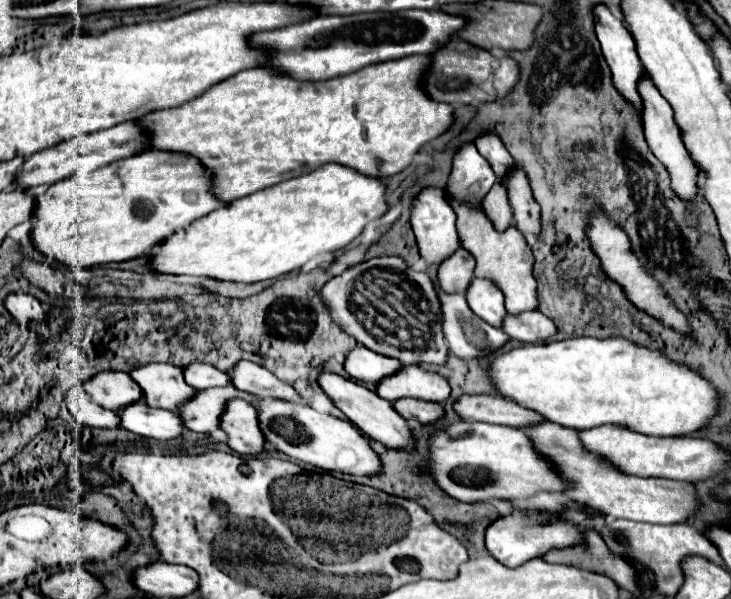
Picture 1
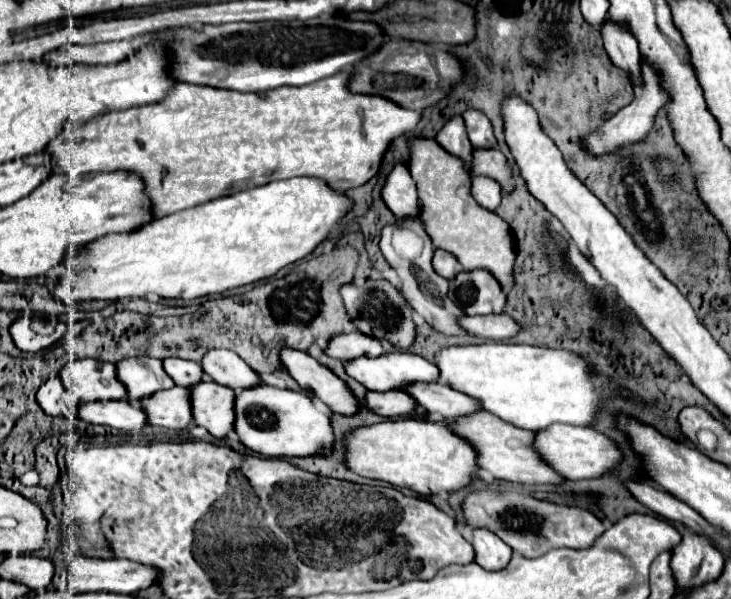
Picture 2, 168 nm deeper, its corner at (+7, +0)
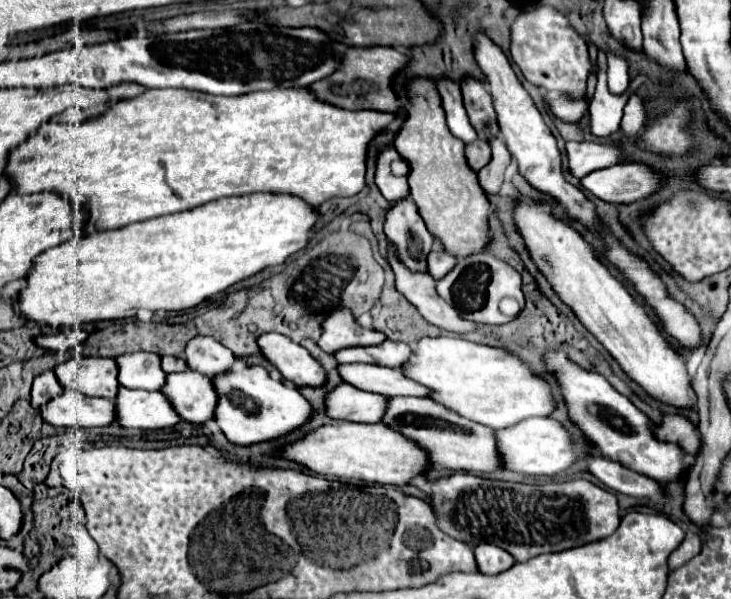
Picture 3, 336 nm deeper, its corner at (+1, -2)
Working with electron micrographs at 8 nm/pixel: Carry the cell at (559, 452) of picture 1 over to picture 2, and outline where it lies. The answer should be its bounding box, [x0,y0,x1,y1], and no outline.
[449,412,567,486]

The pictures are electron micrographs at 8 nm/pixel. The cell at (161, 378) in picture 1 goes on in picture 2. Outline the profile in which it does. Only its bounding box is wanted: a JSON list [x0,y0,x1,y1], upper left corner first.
[117,356,175,402]

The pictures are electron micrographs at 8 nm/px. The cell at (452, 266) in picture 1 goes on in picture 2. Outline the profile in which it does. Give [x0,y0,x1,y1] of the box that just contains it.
[433,250,459,280]

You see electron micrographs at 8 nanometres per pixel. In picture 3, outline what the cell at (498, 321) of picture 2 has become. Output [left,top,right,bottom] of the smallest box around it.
[387,244,473,332]

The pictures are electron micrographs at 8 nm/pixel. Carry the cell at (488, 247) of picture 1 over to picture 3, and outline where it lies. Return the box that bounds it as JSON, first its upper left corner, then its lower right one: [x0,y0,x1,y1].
[393,78,489,256]

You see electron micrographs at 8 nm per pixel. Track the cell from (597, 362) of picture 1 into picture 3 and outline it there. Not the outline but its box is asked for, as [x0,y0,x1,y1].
[401,338,553,430]

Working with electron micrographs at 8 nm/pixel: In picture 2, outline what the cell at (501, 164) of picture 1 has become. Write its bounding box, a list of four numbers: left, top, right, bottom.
[463,110,497,148]

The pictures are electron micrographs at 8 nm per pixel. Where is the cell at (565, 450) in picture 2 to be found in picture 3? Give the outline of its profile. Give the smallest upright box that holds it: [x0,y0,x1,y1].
[495,418,577,476]

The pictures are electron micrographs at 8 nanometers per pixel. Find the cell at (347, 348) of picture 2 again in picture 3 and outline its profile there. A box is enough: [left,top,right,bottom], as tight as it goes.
[319,310,385,354]

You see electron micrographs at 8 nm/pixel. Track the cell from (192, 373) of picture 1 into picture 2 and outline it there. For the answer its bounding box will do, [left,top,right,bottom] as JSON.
[163,358,205,388]

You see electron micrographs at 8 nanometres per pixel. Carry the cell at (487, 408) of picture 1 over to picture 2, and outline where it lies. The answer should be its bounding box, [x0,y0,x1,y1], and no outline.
[405,382,481,420]

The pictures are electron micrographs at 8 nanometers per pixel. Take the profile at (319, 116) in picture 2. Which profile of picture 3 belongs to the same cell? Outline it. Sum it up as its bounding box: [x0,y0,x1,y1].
[3,88,395,232]

